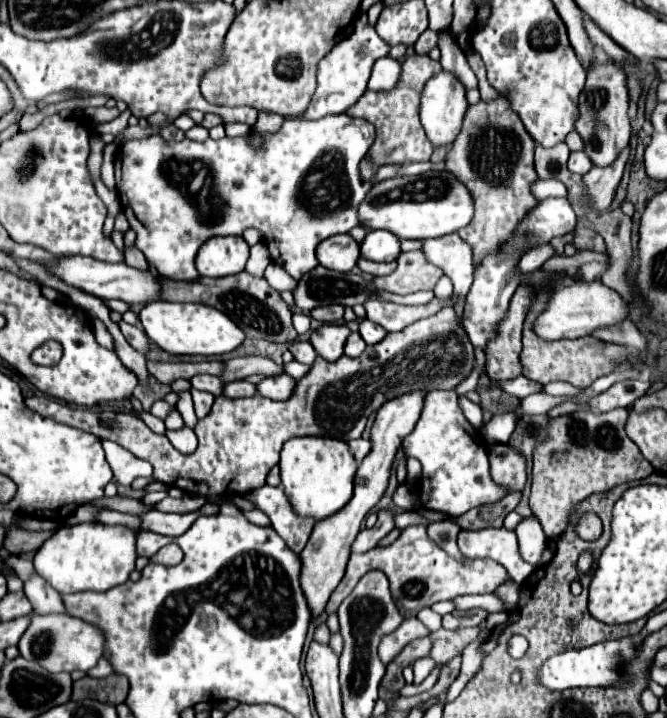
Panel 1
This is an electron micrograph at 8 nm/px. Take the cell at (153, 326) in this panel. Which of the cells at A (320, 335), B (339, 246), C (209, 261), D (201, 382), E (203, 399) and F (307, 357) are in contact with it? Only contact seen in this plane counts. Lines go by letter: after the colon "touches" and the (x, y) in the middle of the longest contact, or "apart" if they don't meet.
A: apart
B: apart
C: apart
D: apart
E: apart
F: apart

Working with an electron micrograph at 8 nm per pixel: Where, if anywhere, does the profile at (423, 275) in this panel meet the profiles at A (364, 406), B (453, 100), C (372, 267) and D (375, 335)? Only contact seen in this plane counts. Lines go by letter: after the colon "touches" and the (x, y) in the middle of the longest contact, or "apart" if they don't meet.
A: apart
B: apart
C: touches (387, 274)
D: apart

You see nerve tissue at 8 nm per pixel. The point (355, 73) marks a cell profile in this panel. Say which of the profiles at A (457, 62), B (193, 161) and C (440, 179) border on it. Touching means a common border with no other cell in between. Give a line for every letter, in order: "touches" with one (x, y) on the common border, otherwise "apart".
A: apart
B: touches (321, 118)
C: apart

